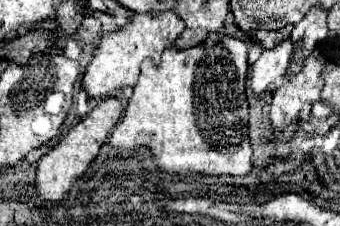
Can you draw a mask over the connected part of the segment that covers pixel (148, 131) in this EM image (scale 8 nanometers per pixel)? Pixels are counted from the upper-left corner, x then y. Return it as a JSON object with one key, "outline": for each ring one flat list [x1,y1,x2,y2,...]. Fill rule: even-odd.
{"outline":[[212,34,208,38,208,42,202,42,190,50,176,50,174,46,164,50,162,54,162,62,156,66,152,64,152,60,146,60,142,64,142,72,138,76,138,82,134,86,134,94,120,118,120,124,114,128,112,136,110,136,110,146,116,148,118,152,134,152,140,148,140,144,144,144,146,148,152,150,156,162,154,166,162,172,168,174,198,174,198,176,246,176,252,168,252,148,250,148,250,140,248,140,248,102,246,102,246,92,244,92,244,84,246,84,246,70,248,70,248,44,242,40,236,40,232,36,224,36,224,34]]}

